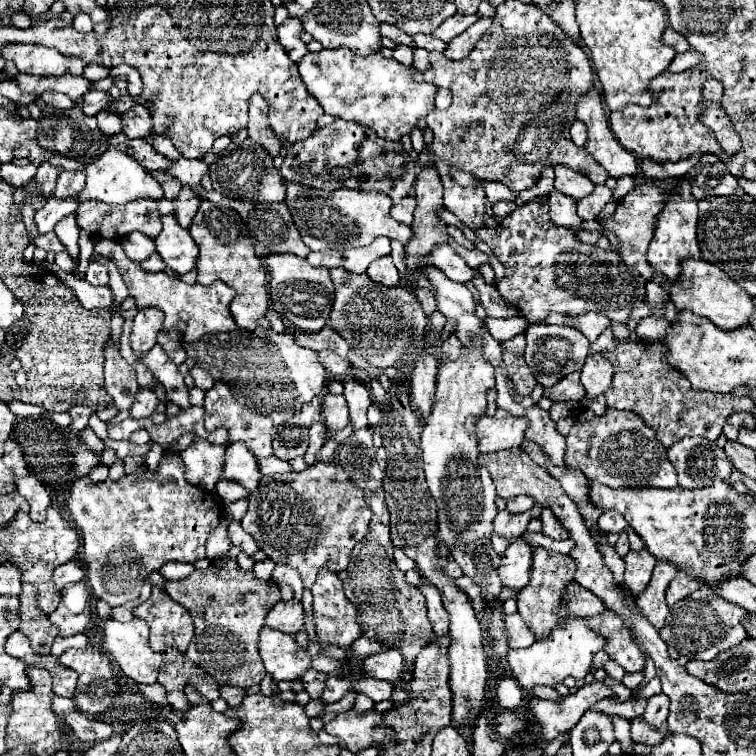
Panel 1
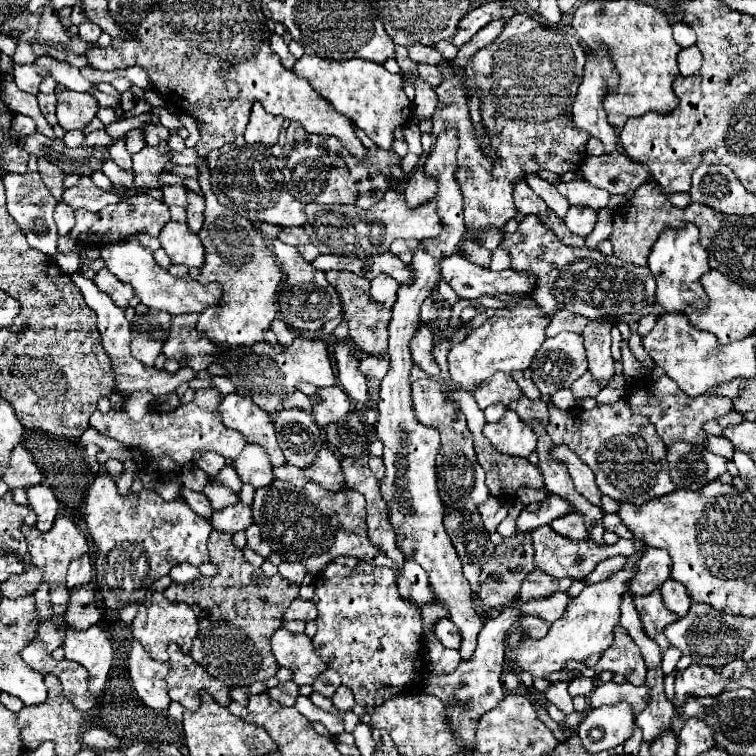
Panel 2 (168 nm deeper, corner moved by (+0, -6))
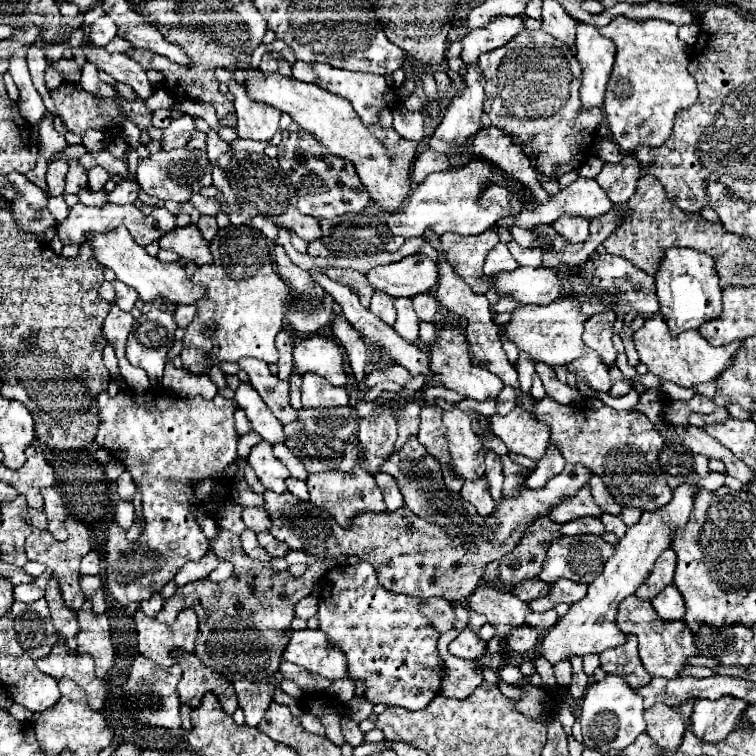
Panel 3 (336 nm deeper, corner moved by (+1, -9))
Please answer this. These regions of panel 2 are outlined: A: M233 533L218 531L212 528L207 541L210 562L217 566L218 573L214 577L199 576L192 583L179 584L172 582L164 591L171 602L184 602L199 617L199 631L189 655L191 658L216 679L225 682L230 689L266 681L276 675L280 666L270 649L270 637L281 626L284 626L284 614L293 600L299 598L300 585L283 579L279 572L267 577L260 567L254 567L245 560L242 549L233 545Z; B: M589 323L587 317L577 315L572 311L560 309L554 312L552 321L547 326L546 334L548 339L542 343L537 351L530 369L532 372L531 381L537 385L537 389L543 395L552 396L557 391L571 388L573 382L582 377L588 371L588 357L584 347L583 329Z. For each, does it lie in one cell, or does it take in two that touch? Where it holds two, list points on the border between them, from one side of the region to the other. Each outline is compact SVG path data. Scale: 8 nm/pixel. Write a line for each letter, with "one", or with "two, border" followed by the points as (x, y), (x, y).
A: one
B: two, border (581, 334), (576, 331), (562, 330), (548, 337)

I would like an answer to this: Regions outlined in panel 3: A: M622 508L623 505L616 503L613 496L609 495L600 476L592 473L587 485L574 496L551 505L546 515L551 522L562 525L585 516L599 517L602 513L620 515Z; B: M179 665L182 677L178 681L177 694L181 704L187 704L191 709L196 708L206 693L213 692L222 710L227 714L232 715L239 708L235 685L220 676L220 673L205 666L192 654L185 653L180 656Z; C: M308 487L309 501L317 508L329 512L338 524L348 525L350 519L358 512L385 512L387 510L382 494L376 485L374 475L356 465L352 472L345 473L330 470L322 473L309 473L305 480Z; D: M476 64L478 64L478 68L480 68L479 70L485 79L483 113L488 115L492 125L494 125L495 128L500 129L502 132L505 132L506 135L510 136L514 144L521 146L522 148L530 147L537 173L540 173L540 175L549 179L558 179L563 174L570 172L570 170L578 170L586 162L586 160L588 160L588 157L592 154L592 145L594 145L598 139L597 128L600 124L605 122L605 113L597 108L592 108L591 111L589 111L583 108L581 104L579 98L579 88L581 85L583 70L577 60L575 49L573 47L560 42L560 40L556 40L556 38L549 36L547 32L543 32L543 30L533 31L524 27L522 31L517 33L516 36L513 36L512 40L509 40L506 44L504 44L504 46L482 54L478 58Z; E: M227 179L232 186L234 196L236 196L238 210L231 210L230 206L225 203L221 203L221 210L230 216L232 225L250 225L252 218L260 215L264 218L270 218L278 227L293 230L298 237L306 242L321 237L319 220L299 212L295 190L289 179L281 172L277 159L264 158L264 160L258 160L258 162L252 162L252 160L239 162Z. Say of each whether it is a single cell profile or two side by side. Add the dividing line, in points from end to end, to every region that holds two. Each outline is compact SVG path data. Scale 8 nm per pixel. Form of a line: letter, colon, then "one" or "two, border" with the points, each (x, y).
A: two, border (587, 484), (593, 502), (602, 512)
B: one
C: one
D: one
E: one

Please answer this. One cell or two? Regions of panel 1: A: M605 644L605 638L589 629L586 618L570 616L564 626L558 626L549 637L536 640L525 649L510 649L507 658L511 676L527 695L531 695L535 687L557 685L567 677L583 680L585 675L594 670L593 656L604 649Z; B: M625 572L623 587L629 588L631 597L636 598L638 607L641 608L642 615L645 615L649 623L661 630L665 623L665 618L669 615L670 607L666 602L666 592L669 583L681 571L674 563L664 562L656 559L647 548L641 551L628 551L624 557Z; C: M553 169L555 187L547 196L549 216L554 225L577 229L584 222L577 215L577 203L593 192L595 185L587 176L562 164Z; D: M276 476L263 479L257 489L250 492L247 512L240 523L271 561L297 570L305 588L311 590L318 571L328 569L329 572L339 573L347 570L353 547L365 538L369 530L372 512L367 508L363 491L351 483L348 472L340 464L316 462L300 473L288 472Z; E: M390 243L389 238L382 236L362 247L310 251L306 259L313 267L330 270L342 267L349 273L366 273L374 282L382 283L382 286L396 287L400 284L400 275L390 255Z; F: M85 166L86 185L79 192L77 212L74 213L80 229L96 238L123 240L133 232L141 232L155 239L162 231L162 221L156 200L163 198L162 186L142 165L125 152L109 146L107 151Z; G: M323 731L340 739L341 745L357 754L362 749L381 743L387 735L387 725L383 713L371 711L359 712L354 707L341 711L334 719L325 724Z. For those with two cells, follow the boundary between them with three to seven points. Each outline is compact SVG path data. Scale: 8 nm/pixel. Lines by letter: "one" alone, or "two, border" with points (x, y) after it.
A: one
B: two, border (656, 559), (646, 587), (636, 598)
C: two, border (553, 188), (572, 196), (577, 201)
D: one
E: two, border (389, 254), (383, 254), (375, 258), (368, 265), (366, 272)
F: two, border (155, 200), (148, 197), (139, 197), (122, 204), (115, 204), (89, 199), (78, 204)
G: one

